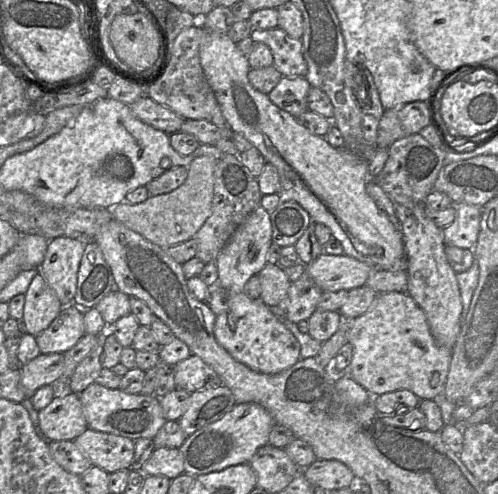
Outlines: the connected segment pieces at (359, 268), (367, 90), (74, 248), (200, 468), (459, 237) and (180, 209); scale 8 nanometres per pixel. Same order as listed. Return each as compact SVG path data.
M321 253L310 264L305 265L305 272L313 279L315 284L322 291L336 292L339 290L349 291L354 288L365 285L369 275L374 268L364 262L361 262L351 256L329 255Z
M346 59L345 76L362 113L380 119L385 109L371 72L364 65Z
M57 237L48 243L39 273L63 306L73 303L77 274L85 244L77 239Z
M236 403L220 419L203 426L188 436L179 447L184 472L197 477L221 471L229 466L247 464L258 448L269 442L270 431L275 424L268 411L256 403Z
M470 204L455 207L455 220L442 230L444 244L473 251L480 231L482 207Z
M210 156L196 157L187 168L186 180L178 188L169 193L149 196L139 204L121 202L111 209L112 218L163 249L194 238L212 211L216 162Z

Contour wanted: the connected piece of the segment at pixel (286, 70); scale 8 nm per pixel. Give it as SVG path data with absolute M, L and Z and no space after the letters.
M276 27L266 30L252 29L250 38L254 43L261 42L269 47L273 54L274 66L282 76L302 76L307 74L307 63L303 56L303 44L301 39L290 37L283 29Z

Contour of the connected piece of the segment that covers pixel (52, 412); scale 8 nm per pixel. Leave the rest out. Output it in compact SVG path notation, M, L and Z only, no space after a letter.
M79 394L58 395L38 412L39 427L51 441L73 441L88 429Z

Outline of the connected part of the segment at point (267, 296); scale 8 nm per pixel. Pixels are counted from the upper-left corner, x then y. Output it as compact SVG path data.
M267 263L257 275L261 285L260 300L268 307L277 306L287 296L291 285L283 268Z

